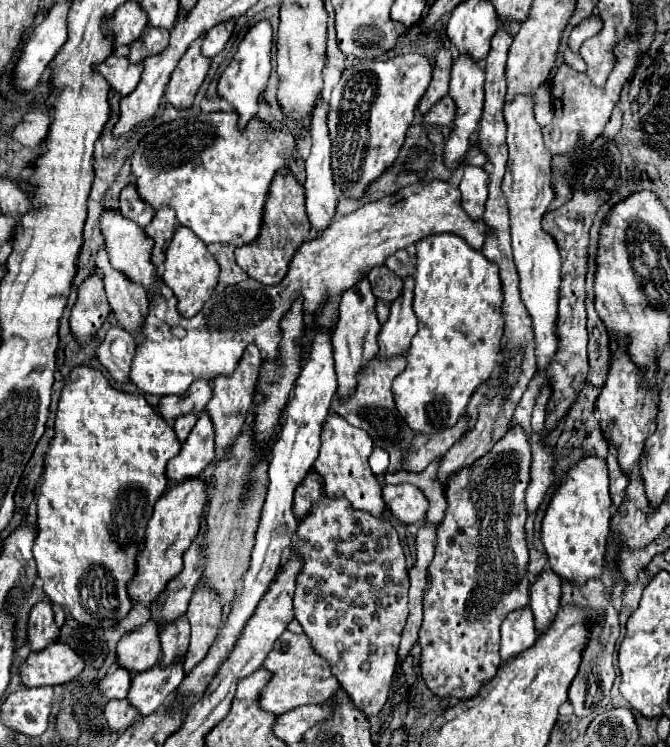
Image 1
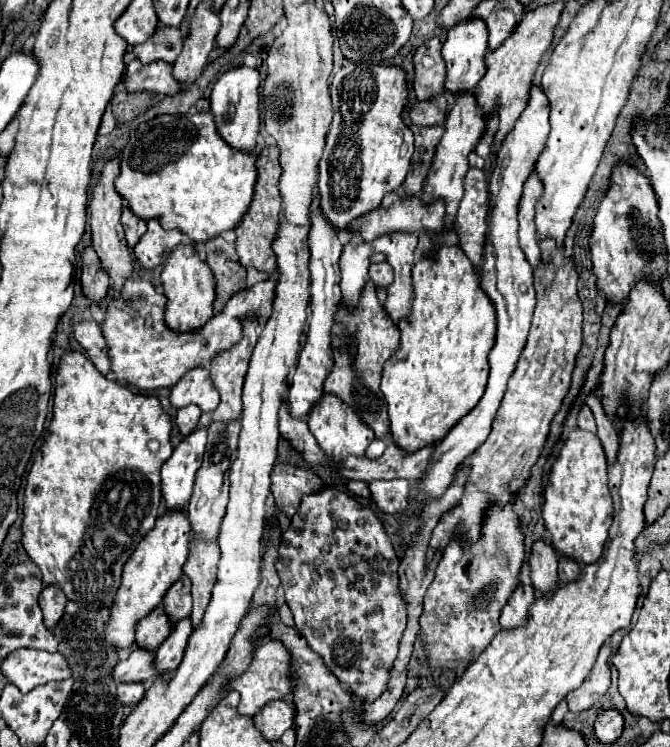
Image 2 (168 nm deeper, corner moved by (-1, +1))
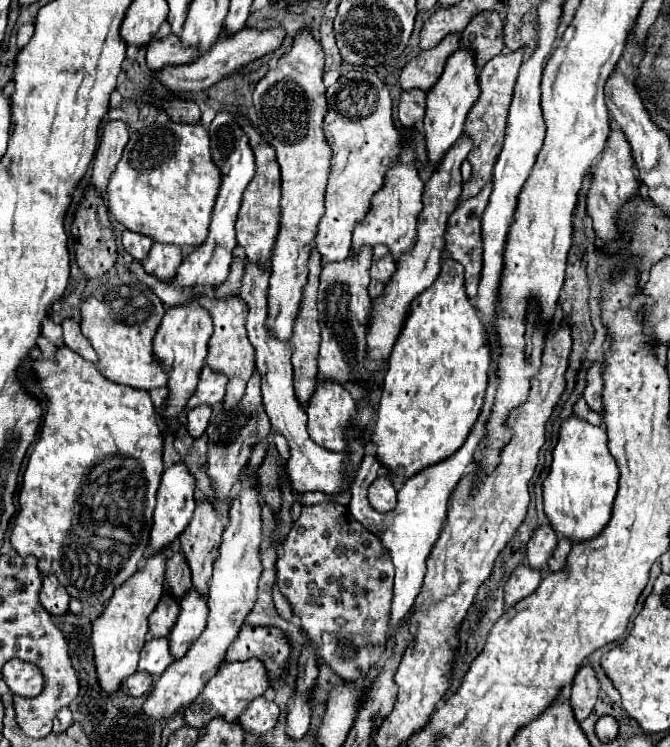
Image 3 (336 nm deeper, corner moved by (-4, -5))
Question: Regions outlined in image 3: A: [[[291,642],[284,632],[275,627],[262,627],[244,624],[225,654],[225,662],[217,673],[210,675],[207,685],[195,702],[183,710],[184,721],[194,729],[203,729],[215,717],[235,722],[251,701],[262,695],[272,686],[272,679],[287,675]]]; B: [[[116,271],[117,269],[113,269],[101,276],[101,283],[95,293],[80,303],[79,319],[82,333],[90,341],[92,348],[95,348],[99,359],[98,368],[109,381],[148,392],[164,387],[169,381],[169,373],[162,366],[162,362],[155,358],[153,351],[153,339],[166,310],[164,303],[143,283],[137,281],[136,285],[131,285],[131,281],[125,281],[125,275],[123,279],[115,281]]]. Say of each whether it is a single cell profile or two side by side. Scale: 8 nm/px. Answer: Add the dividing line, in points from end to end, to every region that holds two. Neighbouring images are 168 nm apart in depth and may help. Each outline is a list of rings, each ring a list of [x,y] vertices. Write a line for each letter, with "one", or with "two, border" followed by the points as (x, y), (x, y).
A: two, border (225, 662), (244, 660), (255, 656), (264, 664), (271, 679)
B: one

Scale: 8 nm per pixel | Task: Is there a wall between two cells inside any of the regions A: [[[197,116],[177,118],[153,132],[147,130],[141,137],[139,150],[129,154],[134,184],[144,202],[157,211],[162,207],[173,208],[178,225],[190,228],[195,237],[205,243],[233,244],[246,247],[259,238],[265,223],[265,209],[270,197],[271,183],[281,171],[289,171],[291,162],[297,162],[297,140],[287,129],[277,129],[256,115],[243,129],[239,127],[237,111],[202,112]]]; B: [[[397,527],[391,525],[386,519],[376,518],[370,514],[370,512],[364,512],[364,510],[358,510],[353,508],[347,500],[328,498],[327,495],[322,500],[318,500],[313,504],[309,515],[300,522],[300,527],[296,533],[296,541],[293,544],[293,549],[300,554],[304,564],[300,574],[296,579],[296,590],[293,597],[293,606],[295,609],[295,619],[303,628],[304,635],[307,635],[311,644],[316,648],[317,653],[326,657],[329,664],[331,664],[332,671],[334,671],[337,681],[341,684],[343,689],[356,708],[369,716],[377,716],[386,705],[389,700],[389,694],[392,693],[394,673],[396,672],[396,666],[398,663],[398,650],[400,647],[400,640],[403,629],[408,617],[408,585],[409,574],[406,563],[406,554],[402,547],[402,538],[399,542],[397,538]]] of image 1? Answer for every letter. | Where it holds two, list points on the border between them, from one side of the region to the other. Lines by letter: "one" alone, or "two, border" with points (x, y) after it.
A: one
B: one

